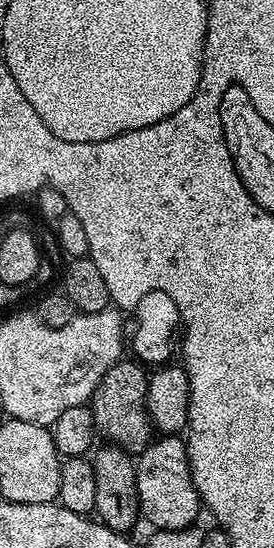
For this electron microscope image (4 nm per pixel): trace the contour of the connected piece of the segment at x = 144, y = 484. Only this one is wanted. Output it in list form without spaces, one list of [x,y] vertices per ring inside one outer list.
[[[162,436],[151,441],[136,458],[138,508],[143,519],[154,525],[155,531],[188,530],[195,525],[200,511],[200,499],[192,484],[192,472],[186,459],[186,444],[178,436]]]

